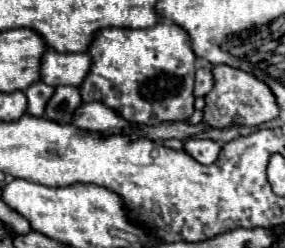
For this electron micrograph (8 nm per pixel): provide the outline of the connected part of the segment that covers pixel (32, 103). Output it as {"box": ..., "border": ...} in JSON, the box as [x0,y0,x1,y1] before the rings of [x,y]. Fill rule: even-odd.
{"box":[25,81,53,117],"border":[[[35,81],[33,85],[27,87],[25,95],[27,95],[27,113],[41,117],[47,99],[53,95],[53,87],[45,85],[43,81]]]}

